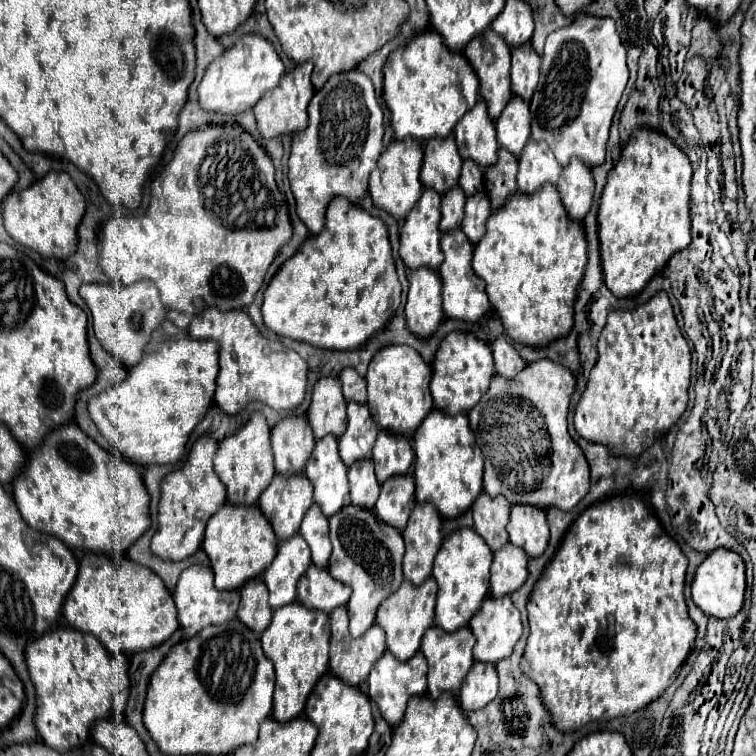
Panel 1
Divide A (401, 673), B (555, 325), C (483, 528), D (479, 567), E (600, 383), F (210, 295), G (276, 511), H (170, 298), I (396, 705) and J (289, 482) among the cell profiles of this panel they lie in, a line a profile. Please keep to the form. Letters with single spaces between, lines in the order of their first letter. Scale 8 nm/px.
A I
B
C
D
E
F H
G J

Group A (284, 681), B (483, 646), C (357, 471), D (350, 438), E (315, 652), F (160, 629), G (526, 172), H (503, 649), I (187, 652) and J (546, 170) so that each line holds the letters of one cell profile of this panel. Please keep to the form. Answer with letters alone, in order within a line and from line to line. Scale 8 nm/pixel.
A E
B H
C
D
F
G J
I

